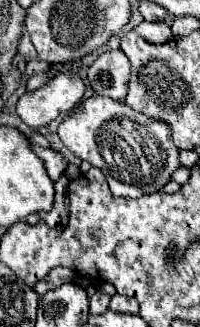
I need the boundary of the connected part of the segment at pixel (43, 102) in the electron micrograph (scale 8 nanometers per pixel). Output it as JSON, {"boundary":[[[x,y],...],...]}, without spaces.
{"boundary":[[[76,72],[54,76],[46,86],[26,92],[18,100],[18,116],[28,126],[46,126],[58,116],[70,112],[84,96],[84,80]]]}

